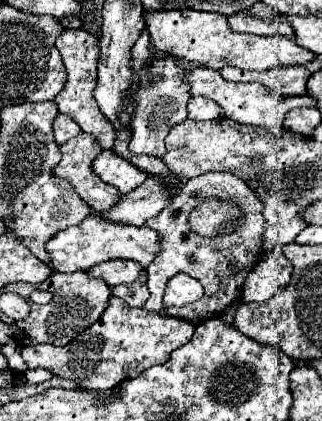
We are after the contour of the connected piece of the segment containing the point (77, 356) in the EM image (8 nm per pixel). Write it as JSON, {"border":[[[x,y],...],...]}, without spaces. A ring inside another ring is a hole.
{"border":[[[110,296],[110,304],[98,322],[78,334],[70,344],[62,348],[50,344],[26,346],[22,348],[22,358],[30,368],[40,366],[52,370],[56,376],[74,380],[86,390],[104,392],[124,380],[140,376],[150,366],[166,362],[176,348],[184,346],[192,338],[192,332],[194,326],[184,320],[160,316],[144,308],[130,308],[122,298]]]}

